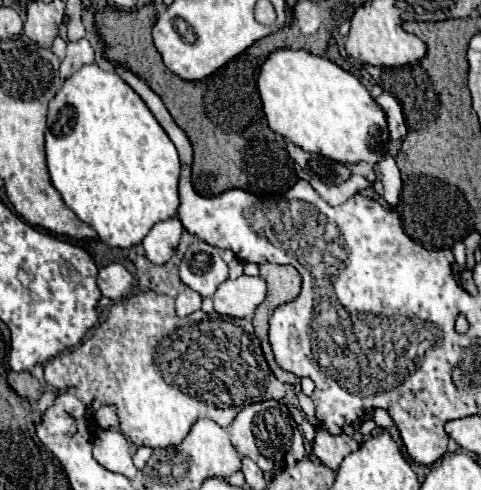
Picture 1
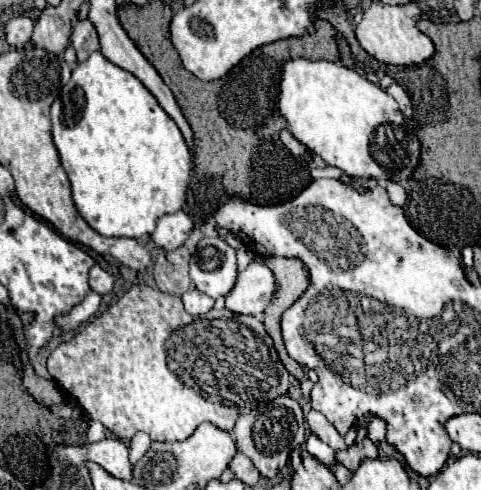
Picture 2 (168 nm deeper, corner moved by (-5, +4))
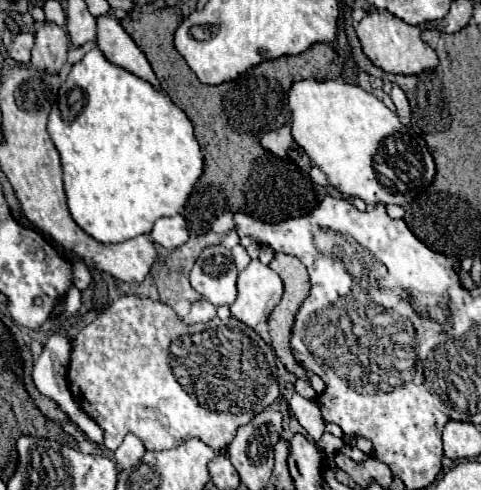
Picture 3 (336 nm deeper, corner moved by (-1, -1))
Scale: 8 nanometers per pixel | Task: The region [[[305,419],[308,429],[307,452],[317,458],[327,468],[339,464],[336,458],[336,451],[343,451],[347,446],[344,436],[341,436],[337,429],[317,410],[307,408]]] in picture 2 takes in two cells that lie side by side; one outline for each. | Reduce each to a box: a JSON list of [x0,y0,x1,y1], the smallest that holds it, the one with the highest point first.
[[305,408,350,451],[306,434,340,468]]

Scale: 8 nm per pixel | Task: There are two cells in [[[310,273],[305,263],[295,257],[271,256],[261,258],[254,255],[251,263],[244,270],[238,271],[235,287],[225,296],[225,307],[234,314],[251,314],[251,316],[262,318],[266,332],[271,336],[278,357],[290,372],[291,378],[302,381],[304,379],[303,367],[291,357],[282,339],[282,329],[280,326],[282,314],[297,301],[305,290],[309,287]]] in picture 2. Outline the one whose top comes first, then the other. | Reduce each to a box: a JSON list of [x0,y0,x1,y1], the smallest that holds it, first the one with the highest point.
[[225,255,276,318],[262,256,309,381]]

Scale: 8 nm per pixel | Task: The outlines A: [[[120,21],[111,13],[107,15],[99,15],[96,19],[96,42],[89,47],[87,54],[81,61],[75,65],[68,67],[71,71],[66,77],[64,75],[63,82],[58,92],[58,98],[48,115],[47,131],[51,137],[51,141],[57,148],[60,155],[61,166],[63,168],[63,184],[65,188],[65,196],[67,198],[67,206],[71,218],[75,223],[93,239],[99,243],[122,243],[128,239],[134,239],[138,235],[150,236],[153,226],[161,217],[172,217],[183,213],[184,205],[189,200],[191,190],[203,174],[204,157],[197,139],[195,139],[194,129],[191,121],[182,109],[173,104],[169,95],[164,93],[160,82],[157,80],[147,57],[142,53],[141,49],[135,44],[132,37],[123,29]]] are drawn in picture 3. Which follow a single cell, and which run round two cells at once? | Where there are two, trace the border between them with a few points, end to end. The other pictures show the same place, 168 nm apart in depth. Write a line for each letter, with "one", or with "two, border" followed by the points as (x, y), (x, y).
A: two, border (94, 45), (108, 60), (146, 80), (155, 89), (161, 90)

